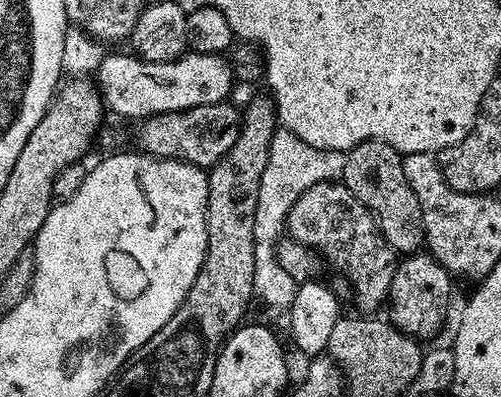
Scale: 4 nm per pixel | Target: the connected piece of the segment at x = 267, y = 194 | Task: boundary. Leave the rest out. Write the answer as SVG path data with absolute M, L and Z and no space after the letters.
M277 127L274 138L270 142L270 158L266 162L266 170L262 170L262 186L258 186L258 214L256 215L257 225L287 225L288 215L294 206L294 202L298 202L300 195L302 195L306 190L310 190L310 186L321 184L327 180L336 182L343 177L344 158L345 153L343 152L335 152L334 150L318 150L314 146L310 146L306 142L302 142L302 138L298 138L298 134L294 134L285 128Z

